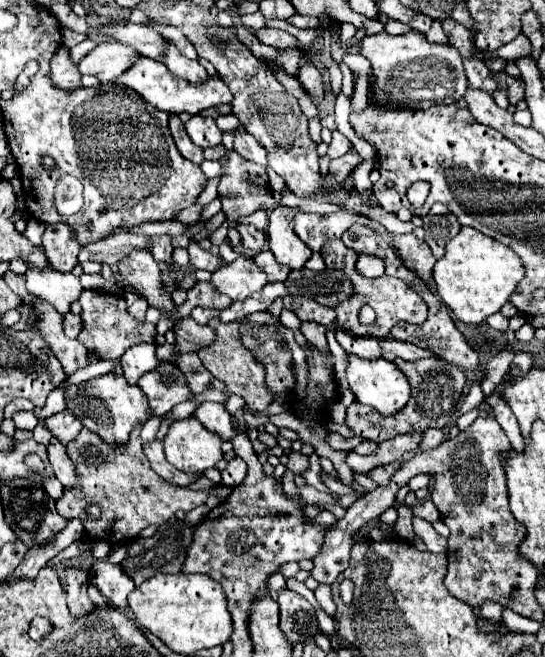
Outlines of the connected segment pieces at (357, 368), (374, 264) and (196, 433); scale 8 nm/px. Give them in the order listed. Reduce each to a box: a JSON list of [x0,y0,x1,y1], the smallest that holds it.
[[347,353,411,417],[357,255,385,277],[163,417,223,473]]

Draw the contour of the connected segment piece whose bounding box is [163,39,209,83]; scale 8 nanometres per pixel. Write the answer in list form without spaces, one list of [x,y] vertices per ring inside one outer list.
[[[165,39],[165,61],[163,61],[163,65],[167,65],[167,69],[173,71],[175,75],[179,75],[187,81],[193,81],[193,83],[205,81],[209,77],[207,71],[197,61],[191,61],[185,55],[181,55],[179,49],[169,39]]]

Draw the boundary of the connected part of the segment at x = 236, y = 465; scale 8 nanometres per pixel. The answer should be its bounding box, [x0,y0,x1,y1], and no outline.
[221,457,247,487]

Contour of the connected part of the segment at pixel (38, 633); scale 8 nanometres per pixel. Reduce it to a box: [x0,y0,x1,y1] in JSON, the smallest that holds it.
[29,617,51,641]

